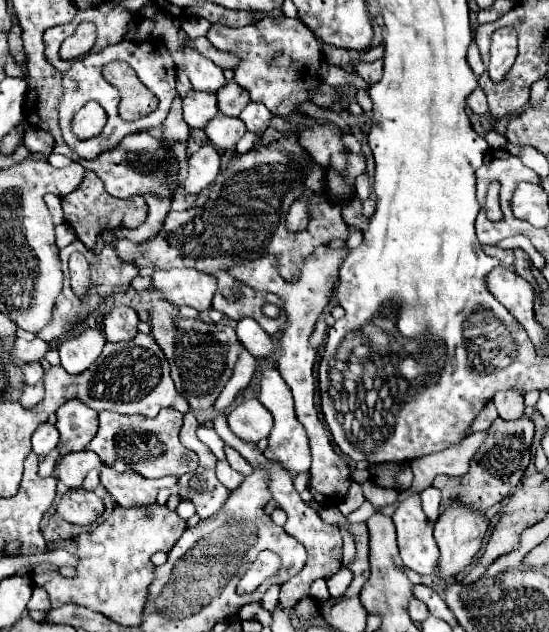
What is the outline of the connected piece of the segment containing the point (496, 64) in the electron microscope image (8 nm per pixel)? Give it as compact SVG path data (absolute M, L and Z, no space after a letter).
M503 27L493 31L491 35L491 61L489 61L489 75L493 81L501 81L509 65L513 65L517 57L517 33L511 27Z

